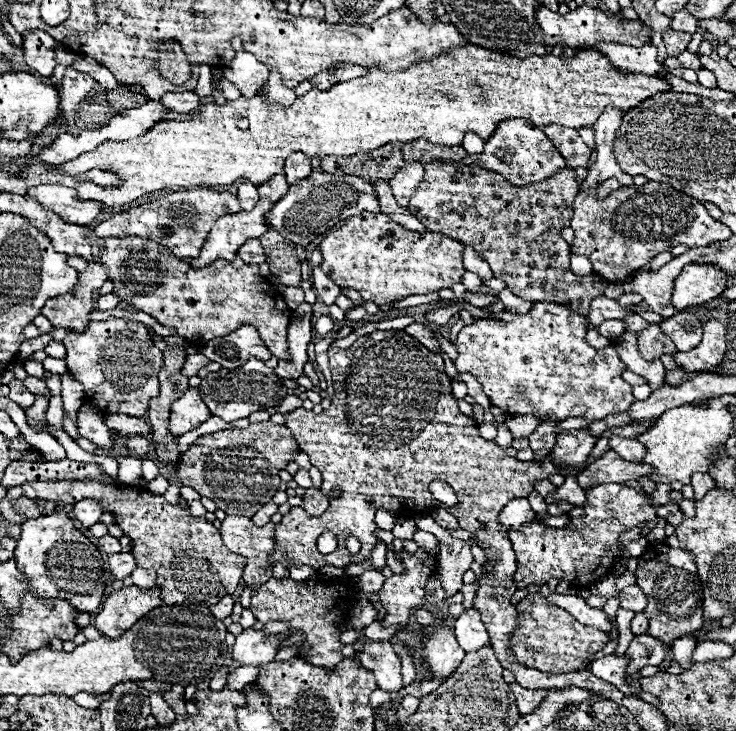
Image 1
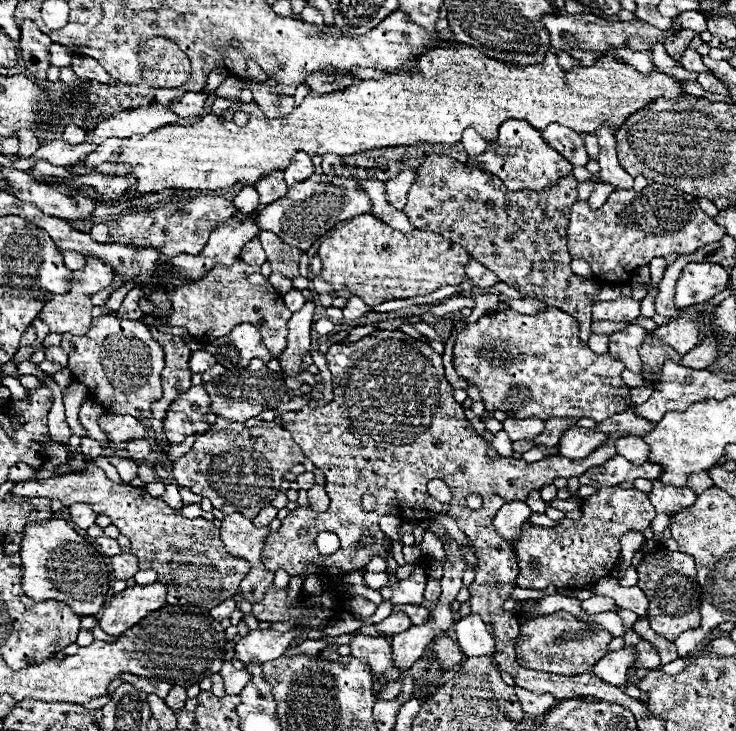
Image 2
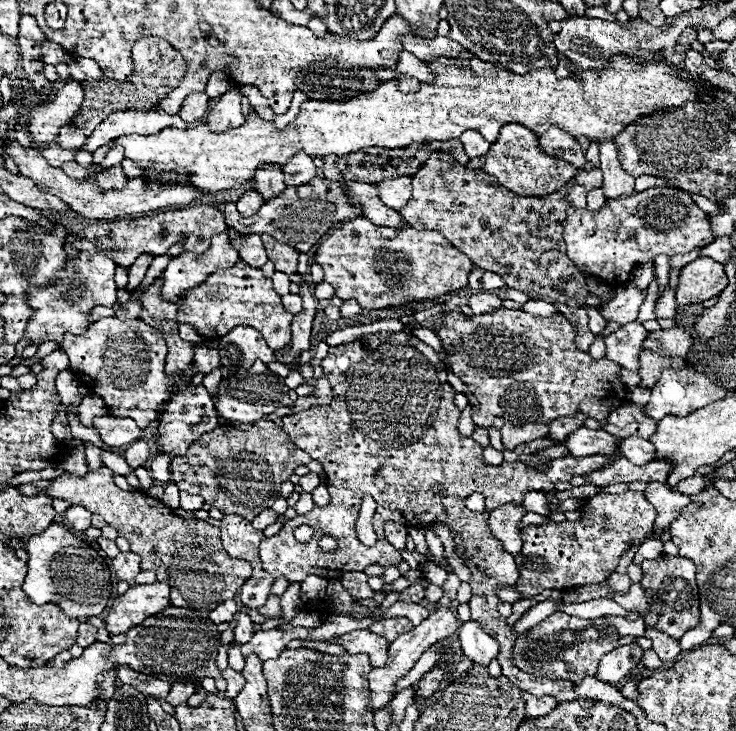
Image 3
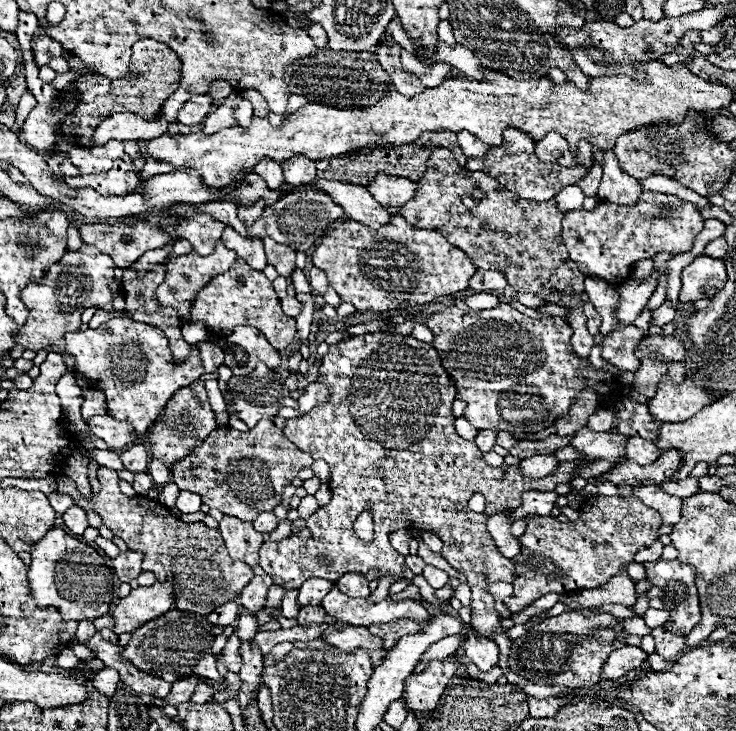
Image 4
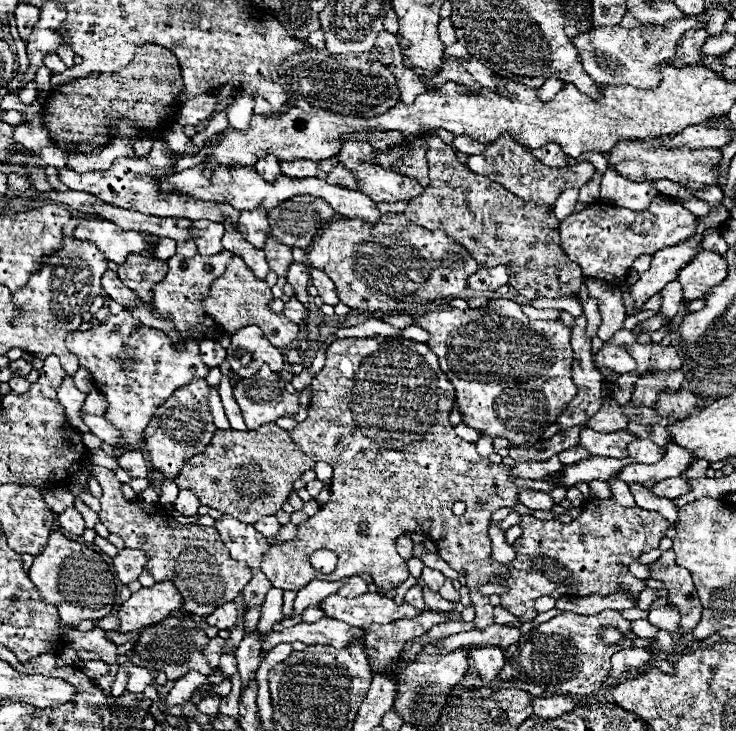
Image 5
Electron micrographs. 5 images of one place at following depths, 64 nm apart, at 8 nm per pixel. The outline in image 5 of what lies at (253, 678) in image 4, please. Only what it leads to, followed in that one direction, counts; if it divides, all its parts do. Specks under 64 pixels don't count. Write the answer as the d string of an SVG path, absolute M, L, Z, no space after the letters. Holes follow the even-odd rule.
M256 628L244 636L244 640L240 642L240 646L236 650L238 672L242 676L242 688L246 688L250 678L256 674L256 670L260 666L260 652L262 652L262 644L260 644L260 632Z

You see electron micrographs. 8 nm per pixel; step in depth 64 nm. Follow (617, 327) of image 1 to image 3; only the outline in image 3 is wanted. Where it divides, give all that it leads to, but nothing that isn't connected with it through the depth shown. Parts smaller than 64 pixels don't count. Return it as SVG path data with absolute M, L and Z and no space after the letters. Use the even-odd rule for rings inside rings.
M590 306L588 308L588 328L594 332L594 334L600 334L604 328L606 328L606 320L604 320L604 316L600 316L600 312L594 308L594 306Z

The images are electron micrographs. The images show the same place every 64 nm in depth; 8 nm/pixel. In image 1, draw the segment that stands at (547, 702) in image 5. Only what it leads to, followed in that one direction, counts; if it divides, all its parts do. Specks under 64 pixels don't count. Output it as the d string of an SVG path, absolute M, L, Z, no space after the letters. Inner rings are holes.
M516 682L510 684L510 690L514 692L518 710L520 710L522 714L532 714L532 712L544 702L544 698L546 698L546 694L548 694L546 690L526 690L526 688L518 686Z

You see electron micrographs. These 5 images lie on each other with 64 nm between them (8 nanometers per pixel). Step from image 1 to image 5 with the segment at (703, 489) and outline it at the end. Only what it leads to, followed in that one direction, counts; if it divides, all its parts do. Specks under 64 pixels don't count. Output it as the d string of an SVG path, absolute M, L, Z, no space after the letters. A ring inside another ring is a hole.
M672 478L672 480L666 480L666 482L658 482L658 486L650 488L650 492L656 496L666 496L666 498L678 498L682 494L686 494L688 490L688 482L682 480L682 478Z

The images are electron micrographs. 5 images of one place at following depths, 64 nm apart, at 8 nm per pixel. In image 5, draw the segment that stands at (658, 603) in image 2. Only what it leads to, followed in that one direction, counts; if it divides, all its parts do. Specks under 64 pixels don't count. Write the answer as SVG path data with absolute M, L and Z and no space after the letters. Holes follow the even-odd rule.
M658 562L650 564L650 570L652 570L650 578L666 584L668 602L680 610L680 614L682 614L682 620L680 620L682 634L690 632L698 624L700 612L702 612L696 588L692 584L692 574L678 564L662 566Z

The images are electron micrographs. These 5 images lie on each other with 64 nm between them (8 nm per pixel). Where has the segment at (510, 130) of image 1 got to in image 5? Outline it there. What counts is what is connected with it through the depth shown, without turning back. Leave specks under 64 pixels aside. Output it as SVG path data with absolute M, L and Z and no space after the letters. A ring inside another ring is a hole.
M500 136L496 142L486 144L484 152L476 158L468 156L468 168L474 174L482 174L482 176L490 178L492 182L500 182L508 192L516 194L524 202L534 202L538 206L554 206L558 196L564 190L584 186L596 172L596 168L590 162L580 162L580 164L574 164L570 168L544 166L538 162L538 158L534 158L530 154L530 150L516 144L510 136Z

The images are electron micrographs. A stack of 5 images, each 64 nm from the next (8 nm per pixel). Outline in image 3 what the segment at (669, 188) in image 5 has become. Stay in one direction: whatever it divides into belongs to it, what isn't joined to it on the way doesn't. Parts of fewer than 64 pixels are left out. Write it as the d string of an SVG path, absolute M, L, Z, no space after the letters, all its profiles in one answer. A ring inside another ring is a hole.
M638 176L636 178L636 190L648 190L648 188L658 188L658 186L668 186L664 178L656 176ZM690 194L690 196L692 196L692 200L694 200L706 214L716 214L716 212L718 212L718 206L716 206L712 200L708 200L708 198L700 196L700 194Z

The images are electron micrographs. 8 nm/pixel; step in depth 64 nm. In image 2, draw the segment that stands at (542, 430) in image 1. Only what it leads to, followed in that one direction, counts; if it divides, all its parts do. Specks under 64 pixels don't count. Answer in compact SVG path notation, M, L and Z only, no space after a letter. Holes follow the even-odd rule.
M574 418L574 420L548 420L544 432L534 438L536 446L544 446L544 448L558 446L562 434L564 434L570 426L574 426L576 422L578 422L578 418Z

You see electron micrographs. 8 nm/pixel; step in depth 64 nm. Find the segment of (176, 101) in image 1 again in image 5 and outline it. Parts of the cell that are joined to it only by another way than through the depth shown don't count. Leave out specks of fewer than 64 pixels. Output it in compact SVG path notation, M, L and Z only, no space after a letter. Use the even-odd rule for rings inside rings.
M200 94L200 96L186 100L178 110L178 124L198 126L210 120L212 114L216 112L216 104L218 104L218 98L212 94Z

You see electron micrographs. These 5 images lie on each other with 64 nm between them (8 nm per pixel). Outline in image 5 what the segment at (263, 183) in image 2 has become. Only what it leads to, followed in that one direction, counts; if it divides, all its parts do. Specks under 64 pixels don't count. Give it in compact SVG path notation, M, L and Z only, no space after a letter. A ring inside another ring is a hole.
M272 154L266 156L266 158L262 158L260 162L256 162L254 168L256 168L256 172L258 172L264 180L274 180L274 178L278 178L278 176L282 174L282 172L278 170L278 158L274 158Z

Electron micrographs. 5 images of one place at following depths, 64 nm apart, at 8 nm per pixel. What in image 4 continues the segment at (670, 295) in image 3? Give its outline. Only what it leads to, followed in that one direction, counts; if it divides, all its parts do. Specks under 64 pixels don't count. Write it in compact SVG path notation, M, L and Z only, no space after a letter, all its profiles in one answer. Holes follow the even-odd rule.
M664 302L658 310L652 312L652 320L650 320L650 324L660 326L660 320L674 320L674 316L676 316L676 310L674 310L668 302Z

